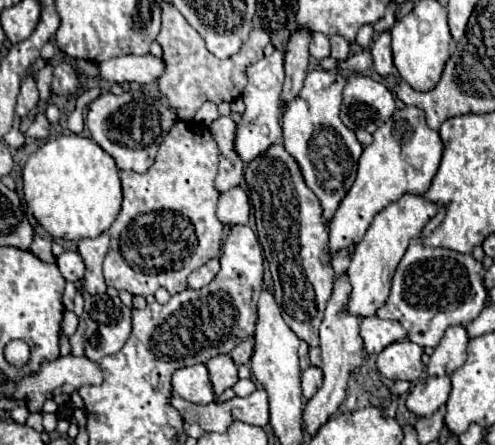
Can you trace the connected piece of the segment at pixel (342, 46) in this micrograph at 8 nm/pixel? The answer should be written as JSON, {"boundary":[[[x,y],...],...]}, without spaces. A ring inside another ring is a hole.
{"boundary":[[[335,35],[331,37],[331,57],[337,61],[345,61],[349,57],[349,45],[343,37]]]}

